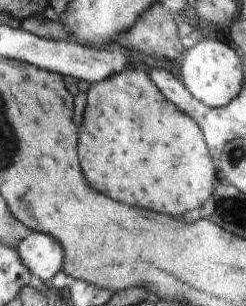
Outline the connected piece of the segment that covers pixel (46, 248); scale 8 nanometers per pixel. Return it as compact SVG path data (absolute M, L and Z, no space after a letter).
M32 231L16 248L22 264L46 283L52 280L64 264L62 245L52 236Z

